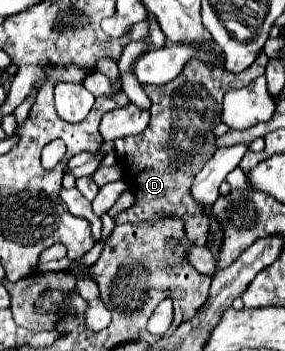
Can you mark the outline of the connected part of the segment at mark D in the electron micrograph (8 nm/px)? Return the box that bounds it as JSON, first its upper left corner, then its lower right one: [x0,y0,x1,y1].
[114,56,268,246]

